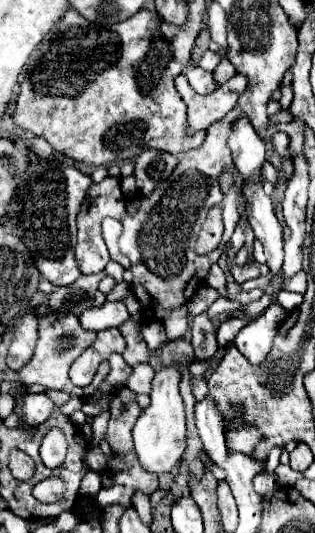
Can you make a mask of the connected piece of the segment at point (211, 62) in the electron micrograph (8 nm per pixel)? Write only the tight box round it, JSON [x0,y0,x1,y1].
[200,51,222,71]

